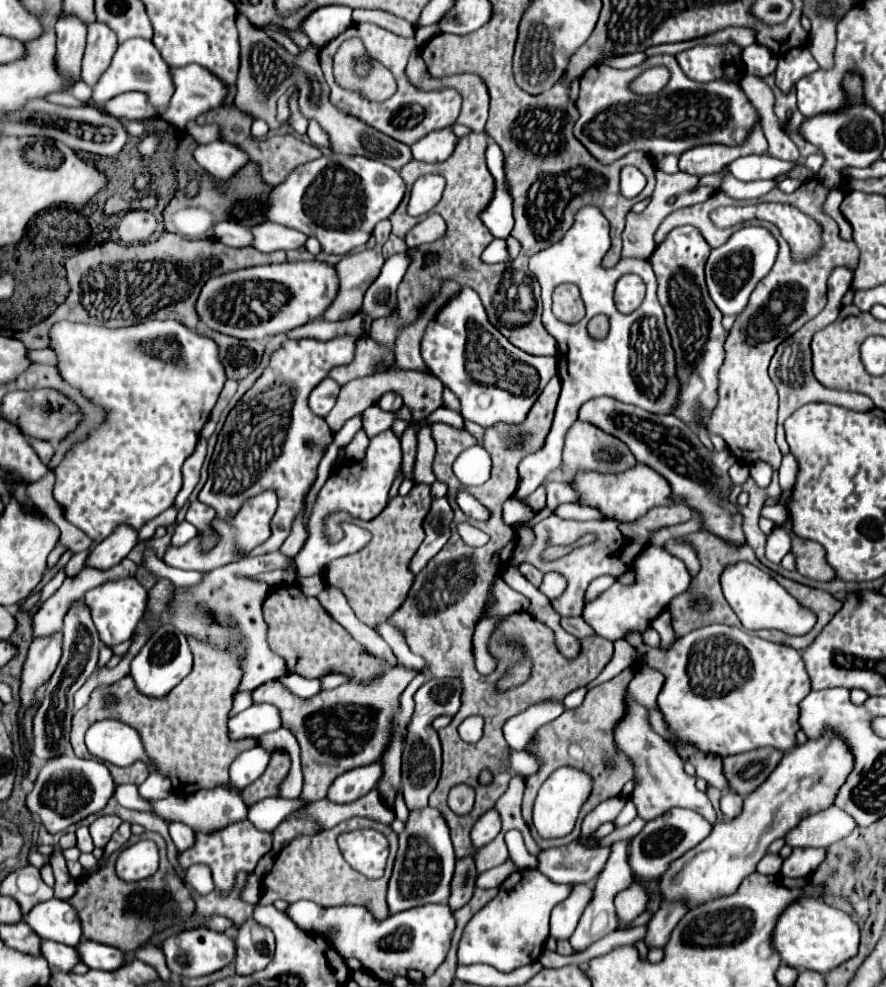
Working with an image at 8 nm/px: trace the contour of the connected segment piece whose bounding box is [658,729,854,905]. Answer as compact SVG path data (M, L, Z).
M828 729L820 737L808 739L784 753L768 779L744 797L744 809L736 819L716 823L702 843L670 865L666 877L658 883L662 897L684 899L688 905L698 905L718 895L734 893L742 879L756 871L758 861L766 855L772 841L784 837L804 817L834 805L838 789L844 785L852 769L854 755L846 739L834 729Z

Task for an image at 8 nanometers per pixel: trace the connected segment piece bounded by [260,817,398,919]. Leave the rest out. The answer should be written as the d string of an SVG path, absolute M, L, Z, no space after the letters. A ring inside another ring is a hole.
M358 817L348 819L340 825L336 825L334 829L316 833L316 835L298 835L296 839L292 839L290 845L286 845L278 853L272 871L264 879L264 895L260 897L260 903L270 905L276 899L282 899L286 903L308 899L308 901L314 901L318 905L364 905L366 909L370 909L374 913L376 919L384 919L388 915L384 883L380 881L380 889L378 887L374 889L374 881L368 881L368 885L364 885L364 881L362 881L362 885L360 885L360 881L356 881L356 877L354 877L352 867L338 865L336 837L340 833L346 833L350 829L360 829L360 827L378 829L390 841L390 849L398 847L398 837L388 825L380 825L380 823L374 823L370 819L358 819ZM356 897L364 897L366 901L356 901Z

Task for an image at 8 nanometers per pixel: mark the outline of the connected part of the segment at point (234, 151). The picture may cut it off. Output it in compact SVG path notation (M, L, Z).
M224 141L198 145L192 155L196 163L216 179L228 179L234 175L234 171L238 171L238 167L244 167L244 163L248 163L246 155L242 155L238 147L232 147L232 143Z

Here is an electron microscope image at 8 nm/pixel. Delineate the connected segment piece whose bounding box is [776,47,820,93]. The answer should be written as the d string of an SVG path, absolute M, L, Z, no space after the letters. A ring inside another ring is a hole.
M806 47L790 49L786 55L782 55L782 63L776 67L776 87L784 93L790 93L790 89L806 75L818 71L818 63L810 55Z

